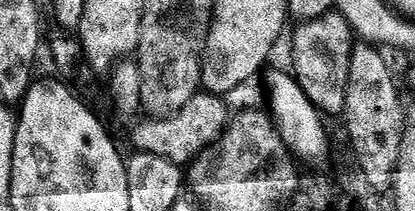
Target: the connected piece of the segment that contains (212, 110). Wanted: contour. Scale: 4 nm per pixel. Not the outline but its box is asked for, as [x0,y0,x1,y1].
[132,91,230,167]

